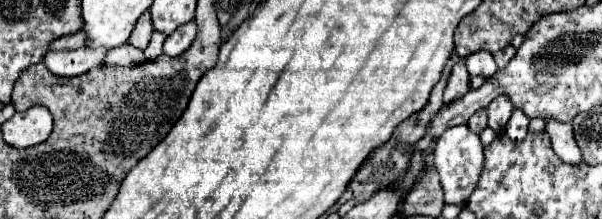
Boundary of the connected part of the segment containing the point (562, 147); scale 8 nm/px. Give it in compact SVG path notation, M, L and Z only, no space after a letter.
M547 120L547 128L545 128L551 136L551 146L555 150L555 154L569 164L581 164L583 162L583 154L573 138L573 128L571 124L565 122L557 122L557 120Z

